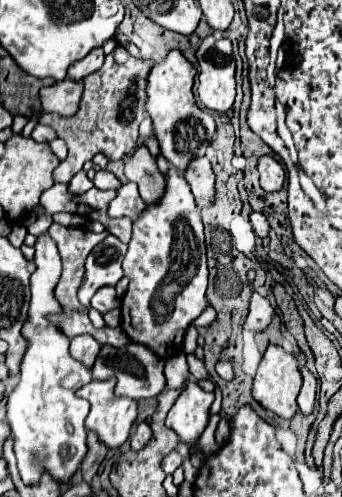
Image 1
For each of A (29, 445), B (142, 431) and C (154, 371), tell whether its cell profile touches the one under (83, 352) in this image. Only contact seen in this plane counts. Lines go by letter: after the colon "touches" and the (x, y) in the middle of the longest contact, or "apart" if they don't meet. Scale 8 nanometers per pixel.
A: touches (76, 358)
B: apart
C: touches (97, 356)

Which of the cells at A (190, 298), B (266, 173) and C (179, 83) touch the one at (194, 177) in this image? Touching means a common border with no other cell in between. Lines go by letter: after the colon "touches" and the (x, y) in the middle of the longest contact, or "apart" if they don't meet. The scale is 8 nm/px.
A: touches (191, 191)
B: apart
C: touches (190, 160)

